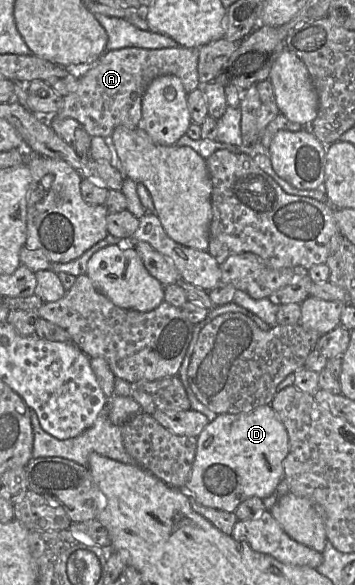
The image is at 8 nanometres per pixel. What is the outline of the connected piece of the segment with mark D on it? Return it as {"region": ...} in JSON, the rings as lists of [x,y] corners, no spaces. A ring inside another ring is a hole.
{"region":[[[271,405],[259,406],[256,409],[245,413],[218,414],[218,416],[214,420],[210,421],[197,437],[195,460],[193,463],[190,479],[187,482],[186,487],[194,493],[195,498],[204,506],[212,507],[226,512],[234,512],[241,502],[250,497],[259,497],[261,499],[264,499],[271,496],[275,492],[277,486],[284,478],[283,462],[288,453],[288,432]]]}

